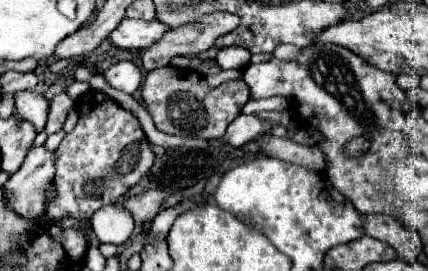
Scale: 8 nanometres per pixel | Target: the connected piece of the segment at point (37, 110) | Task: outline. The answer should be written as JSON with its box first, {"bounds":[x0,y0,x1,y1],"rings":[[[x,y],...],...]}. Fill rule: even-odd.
{"bounds":[16,91,48,133],"rings":[[[18,91],[16,93],[16,113],[20,119],[26,119],[34,125],[36,133],[44,131],[48,117],[48,99],[34,91]]]}

